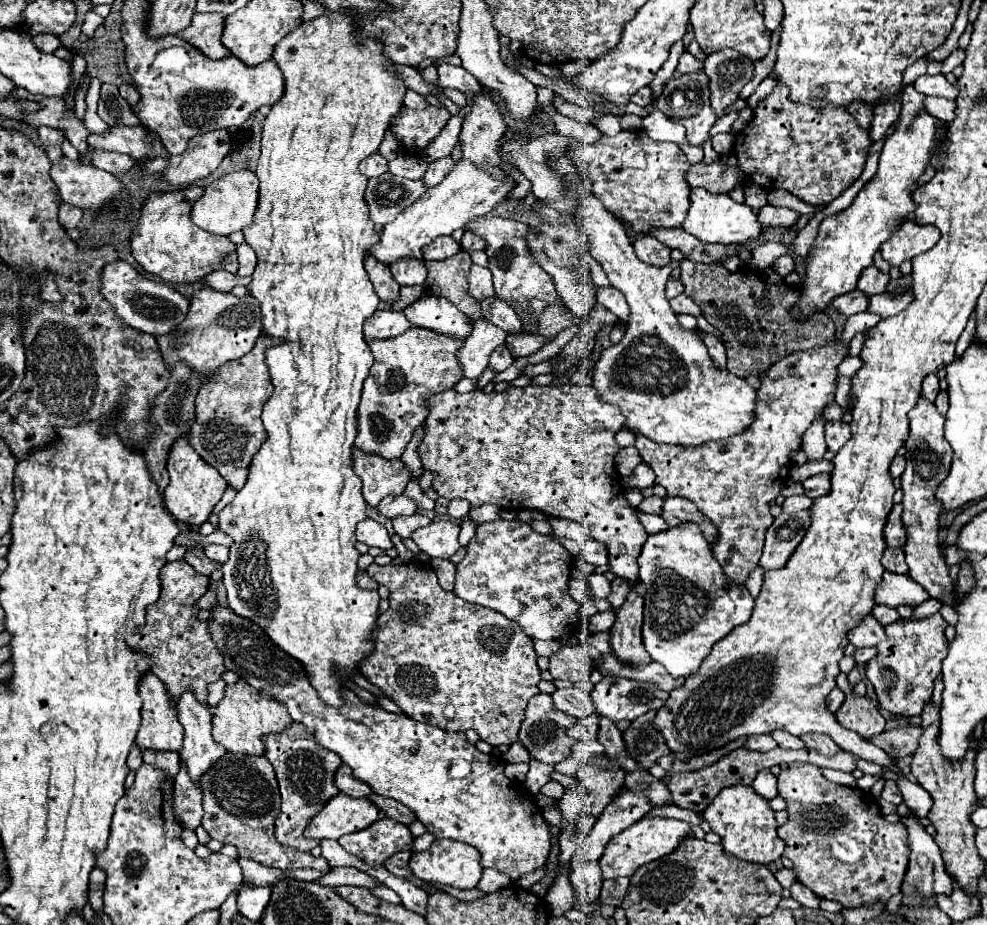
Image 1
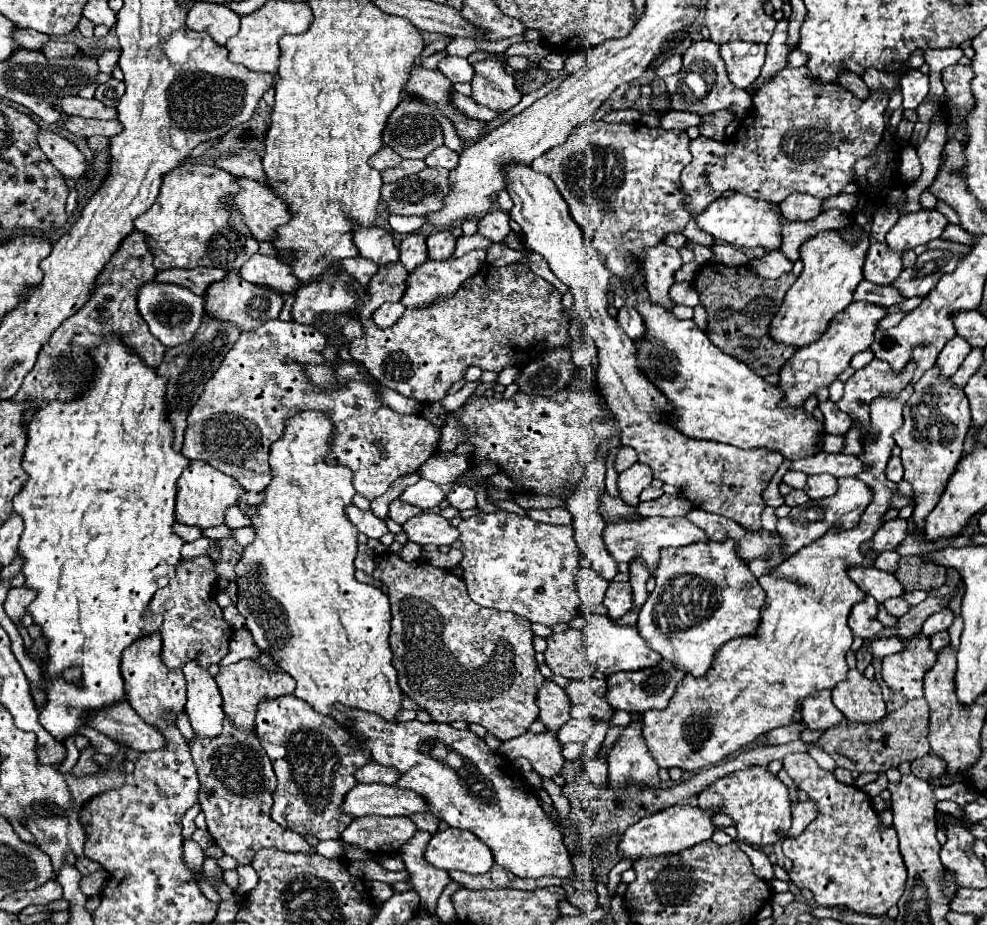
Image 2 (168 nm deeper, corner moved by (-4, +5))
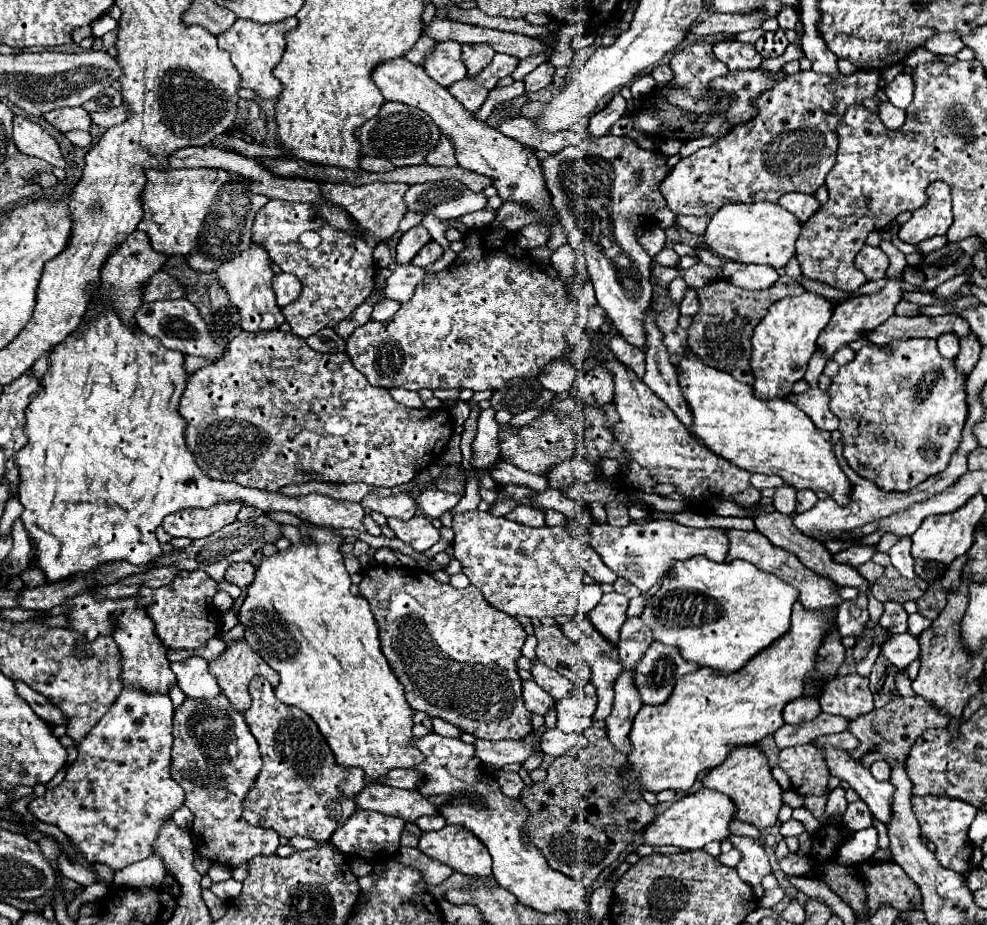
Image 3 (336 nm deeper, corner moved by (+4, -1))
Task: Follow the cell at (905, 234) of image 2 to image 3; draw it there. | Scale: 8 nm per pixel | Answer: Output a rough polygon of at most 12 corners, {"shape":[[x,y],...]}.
{"shape":[[949,186],[927,188],[929,202],[899,228],[899,240],[919,244],[947,234]]}

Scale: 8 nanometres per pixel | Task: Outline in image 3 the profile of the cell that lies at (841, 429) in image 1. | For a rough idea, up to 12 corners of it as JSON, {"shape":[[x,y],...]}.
{"shape":[[819,388],[789,394],[789,400],[817,428],[837,430],[829,394]]}

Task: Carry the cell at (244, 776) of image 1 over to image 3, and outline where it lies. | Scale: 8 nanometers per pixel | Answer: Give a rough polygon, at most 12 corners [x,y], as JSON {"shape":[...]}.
{"shape":[[223,694],[173,716],[195,852],[237,868],[279,834],[243,820],[261,754]]}

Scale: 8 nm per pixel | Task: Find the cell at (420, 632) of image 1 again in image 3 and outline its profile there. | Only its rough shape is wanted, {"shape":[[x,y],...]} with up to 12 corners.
{"shape":[[375,564],[359,588],[413,710],[533,730],[517,618]]}

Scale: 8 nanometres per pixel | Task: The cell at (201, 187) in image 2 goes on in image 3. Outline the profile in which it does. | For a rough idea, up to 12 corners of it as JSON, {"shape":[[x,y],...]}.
{"shape":[[147,170],[137,230],[215,272],[269,200],[243,176]]}

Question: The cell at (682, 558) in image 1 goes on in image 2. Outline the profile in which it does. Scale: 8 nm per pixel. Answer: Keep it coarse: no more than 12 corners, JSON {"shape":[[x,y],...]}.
{"shape":[[731,540],[663,550],[637,628],[705,676],[765,592]]}

